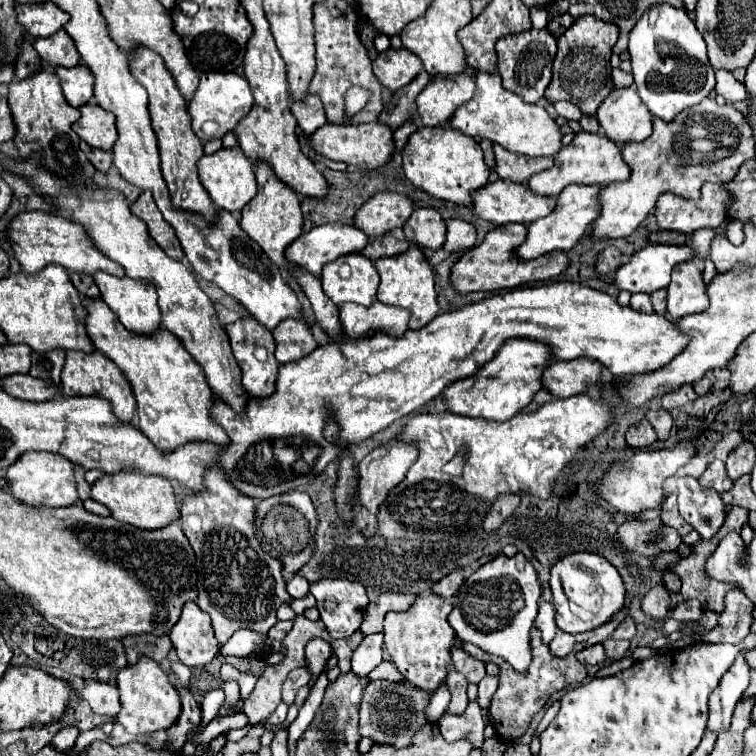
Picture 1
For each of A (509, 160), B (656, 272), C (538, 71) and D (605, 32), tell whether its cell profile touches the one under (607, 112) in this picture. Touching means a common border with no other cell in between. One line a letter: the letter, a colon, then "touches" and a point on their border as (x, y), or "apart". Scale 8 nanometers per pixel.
A: apart
B: apart
C: apart
D: touches (603, 101)

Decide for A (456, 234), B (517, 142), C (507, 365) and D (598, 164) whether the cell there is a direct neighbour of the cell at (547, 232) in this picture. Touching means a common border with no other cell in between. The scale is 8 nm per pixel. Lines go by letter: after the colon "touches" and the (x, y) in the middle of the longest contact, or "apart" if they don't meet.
A: apart
B: apart
C: apart
D: touches (579, 184)

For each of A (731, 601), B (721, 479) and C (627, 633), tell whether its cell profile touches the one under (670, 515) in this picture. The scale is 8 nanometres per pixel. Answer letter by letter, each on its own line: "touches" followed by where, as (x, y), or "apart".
A: apart
B: apart
C: apart

